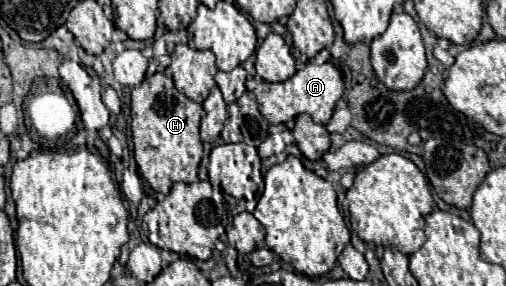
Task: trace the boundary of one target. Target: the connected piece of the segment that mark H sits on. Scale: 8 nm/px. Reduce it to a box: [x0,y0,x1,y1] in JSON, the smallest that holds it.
[130,73,204,195]

